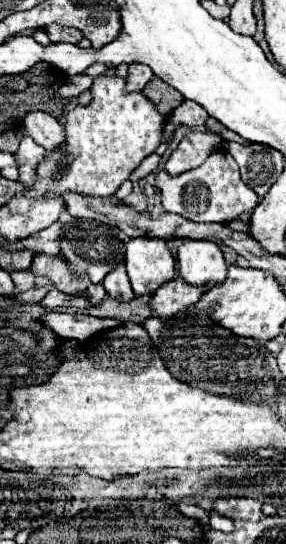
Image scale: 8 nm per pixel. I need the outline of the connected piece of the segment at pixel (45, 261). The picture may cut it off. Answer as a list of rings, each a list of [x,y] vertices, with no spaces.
[[[43,252],[35,254],[31,272],[49,276],[49,280],[55,284],[57,290],[61,290],[65,294],[73,294],[73,296],[85,296],[91,300],[91,304],[99,304],[105,296],[103,284],[93,284],[87,276],[73,274],[71,266],[67,264],[67,260],[61,254],[57,254],[57,256],[49,256]]]

